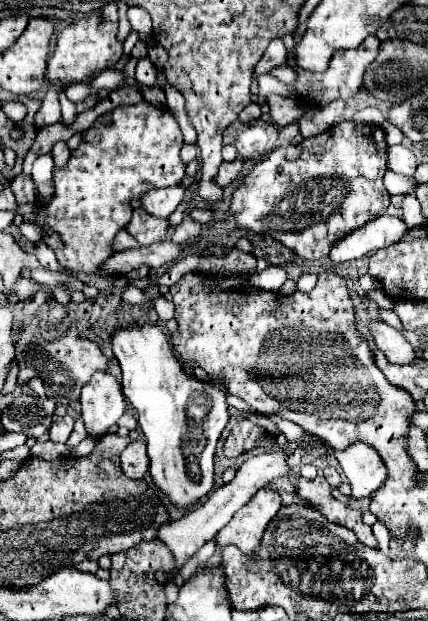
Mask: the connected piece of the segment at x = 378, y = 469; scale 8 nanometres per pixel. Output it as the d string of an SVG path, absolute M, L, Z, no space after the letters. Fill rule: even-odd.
M355 442L345 450L327 448L341 464L351 484L353 498L369 498L387 480L387 466L379 452L363 442Z

